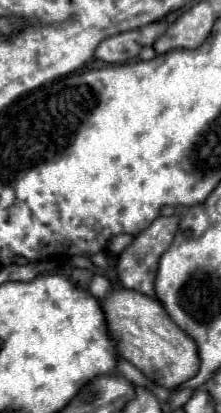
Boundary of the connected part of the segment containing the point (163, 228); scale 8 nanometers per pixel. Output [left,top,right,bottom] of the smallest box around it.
[117,216,179,298]

